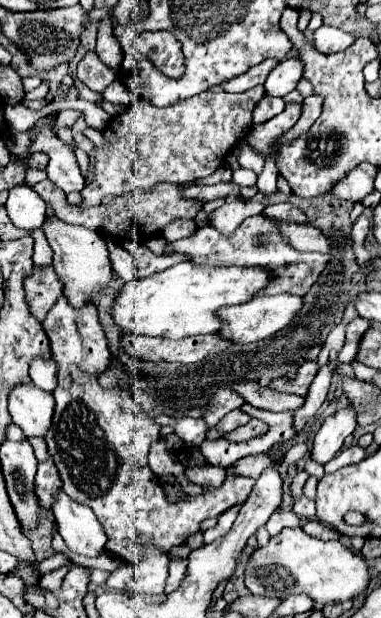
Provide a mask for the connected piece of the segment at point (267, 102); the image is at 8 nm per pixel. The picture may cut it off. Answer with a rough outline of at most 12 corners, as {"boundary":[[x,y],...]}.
{"boundary":[[265,95],[253,109],[253,123],[265,123],[285,107],[281,97]]}

